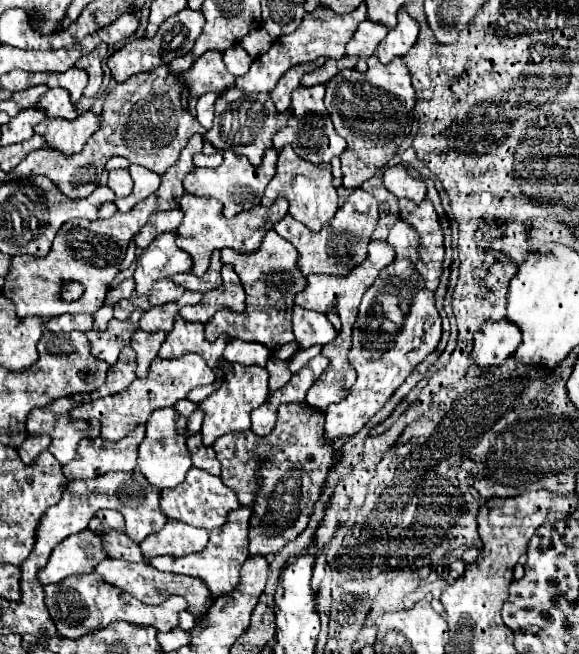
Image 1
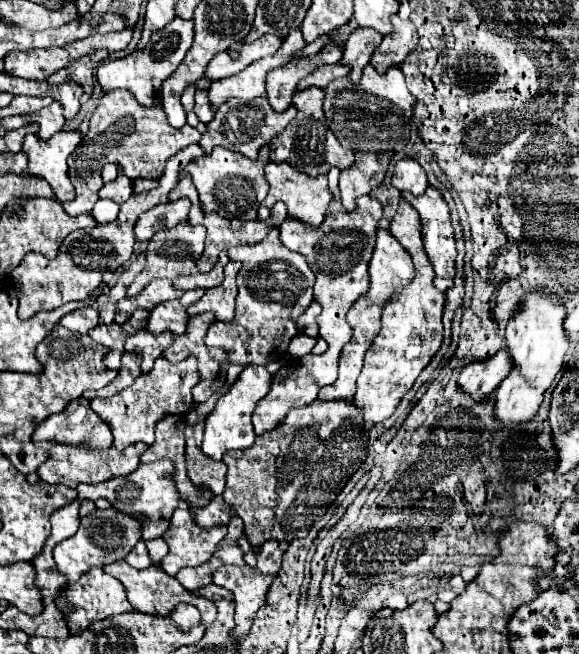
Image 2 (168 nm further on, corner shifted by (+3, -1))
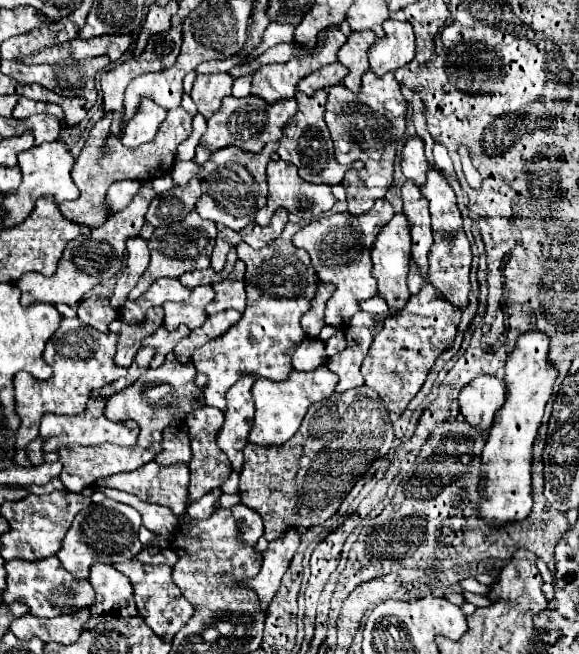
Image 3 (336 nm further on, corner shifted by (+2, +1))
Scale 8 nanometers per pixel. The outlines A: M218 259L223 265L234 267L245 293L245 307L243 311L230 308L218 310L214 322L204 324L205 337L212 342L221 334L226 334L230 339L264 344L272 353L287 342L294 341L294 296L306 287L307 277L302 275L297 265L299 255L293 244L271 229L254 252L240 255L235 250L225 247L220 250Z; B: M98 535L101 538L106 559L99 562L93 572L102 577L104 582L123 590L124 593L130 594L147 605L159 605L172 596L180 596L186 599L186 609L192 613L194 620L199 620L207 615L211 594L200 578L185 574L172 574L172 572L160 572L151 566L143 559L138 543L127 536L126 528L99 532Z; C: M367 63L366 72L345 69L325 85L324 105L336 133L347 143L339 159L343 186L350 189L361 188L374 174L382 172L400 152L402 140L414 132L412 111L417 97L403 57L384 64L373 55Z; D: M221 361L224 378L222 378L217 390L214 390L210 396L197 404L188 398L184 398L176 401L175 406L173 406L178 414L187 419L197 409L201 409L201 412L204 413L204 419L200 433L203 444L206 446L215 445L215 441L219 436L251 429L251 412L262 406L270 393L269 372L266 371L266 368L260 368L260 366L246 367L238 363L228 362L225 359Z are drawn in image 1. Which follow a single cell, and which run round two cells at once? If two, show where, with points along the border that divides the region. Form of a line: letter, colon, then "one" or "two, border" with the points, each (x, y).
A: one
B: two, border (106, 557), (120, 558), (128, 561), (144, 560)
C: one
D: one

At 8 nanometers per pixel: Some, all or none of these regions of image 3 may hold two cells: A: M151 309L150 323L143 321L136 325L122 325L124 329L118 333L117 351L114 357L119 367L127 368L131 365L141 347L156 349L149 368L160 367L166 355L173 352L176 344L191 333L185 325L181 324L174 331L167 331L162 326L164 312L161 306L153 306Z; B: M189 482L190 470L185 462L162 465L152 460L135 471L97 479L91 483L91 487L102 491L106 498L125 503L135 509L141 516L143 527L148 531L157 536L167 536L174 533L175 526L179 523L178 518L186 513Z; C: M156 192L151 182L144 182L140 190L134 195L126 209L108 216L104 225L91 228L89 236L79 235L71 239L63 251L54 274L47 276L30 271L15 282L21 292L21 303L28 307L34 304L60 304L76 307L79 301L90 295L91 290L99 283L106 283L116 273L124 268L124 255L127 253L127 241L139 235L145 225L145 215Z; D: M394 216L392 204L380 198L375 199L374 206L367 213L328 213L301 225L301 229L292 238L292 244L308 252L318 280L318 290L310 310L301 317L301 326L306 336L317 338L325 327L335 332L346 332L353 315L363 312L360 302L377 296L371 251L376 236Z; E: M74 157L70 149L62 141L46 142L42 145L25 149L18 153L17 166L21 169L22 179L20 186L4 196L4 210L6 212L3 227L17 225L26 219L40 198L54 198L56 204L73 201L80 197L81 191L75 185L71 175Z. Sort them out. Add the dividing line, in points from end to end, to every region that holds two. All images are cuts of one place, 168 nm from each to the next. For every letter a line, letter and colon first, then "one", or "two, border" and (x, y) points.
A: two, border (161, 326), (144, 336), (140, 340), (141, 346)
B: two, border (99, 490), (102, 487), (124, 490), (144, 501), (156, 502), (166, 506), (177, 518)
C: one
D: two, border (318, 281), (329, 283), (333, 287), (322, 314), (322, 322), (326, 326)
E: one

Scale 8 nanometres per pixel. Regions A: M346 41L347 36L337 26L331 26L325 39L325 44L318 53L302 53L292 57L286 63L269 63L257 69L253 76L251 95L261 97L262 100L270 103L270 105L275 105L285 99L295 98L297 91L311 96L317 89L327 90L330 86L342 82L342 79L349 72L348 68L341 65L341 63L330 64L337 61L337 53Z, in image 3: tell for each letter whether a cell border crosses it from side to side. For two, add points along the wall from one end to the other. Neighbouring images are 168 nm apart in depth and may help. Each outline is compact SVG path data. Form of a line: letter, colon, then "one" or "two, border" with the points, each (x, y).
A: two, border (329, 65), (326, 64), (304, 76), (297, 83), (297, 90)

